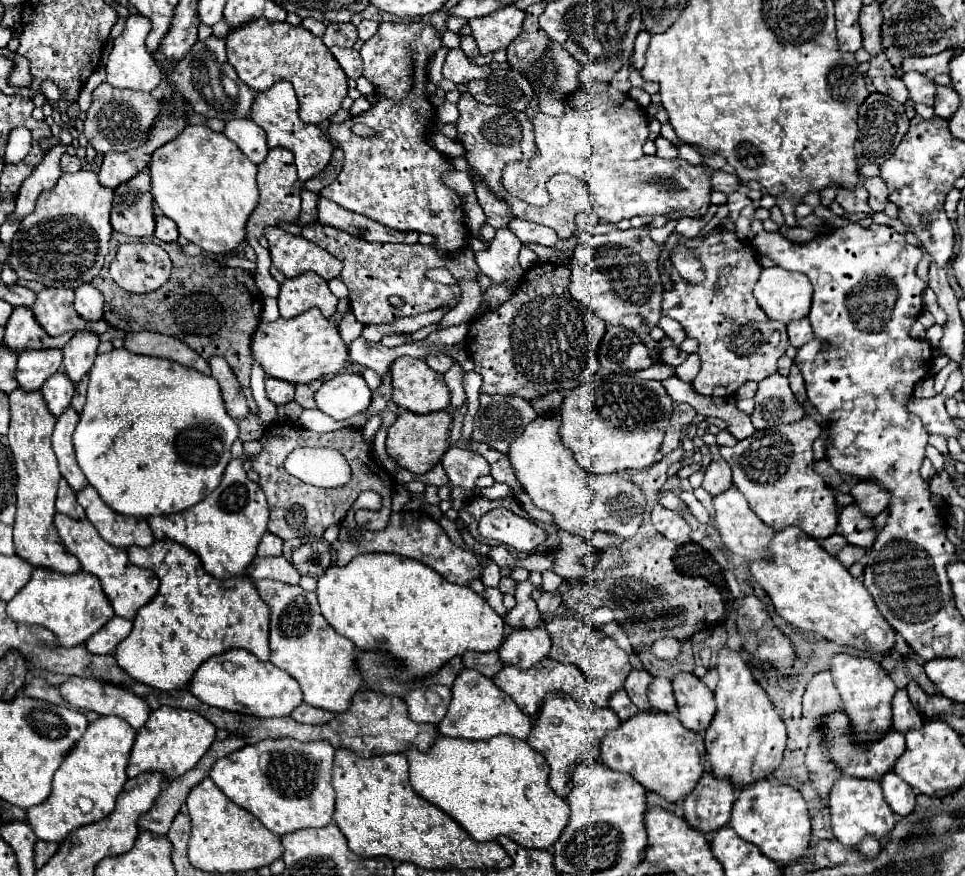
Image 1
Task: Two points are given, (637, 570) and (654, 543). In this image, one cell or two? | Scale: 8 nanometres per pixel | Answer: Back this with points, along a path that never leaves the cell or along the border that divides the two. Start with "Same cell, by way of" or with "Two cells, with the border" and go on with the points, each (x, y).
Same cell, by way of (646, 556)

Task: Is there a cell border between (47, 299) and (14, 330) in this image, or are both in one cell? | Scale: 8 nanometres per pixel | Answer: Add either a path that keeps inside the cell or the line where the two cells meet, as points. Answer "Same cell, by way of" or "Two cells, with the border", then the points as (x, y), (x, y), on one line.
Two cells, with the border (31, 308), (39, 325), (51, 337), (60, 337), (65, 333), (74, 332)

